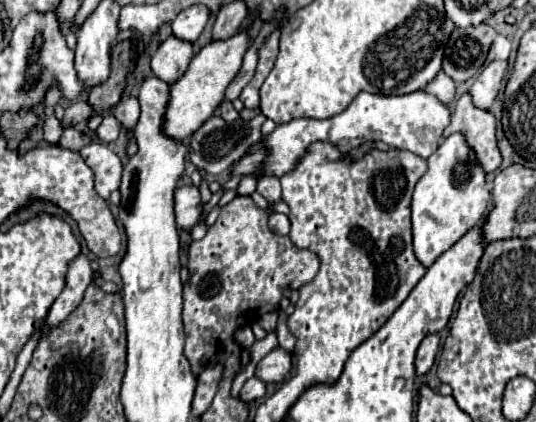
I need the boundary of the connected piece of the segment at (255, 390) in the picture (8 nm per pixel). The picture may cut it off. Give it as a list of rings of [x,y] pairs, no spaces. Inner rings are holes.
[[[252,377],[252,379],[248,379],[248,381],[244,383],[244,387],[242,387],[239,397],[242,401],[248,403],[248,401],[254,401],[254,399],[264,397],[264,393],[266,393],[266,385],[264,385],[260,379]]]

